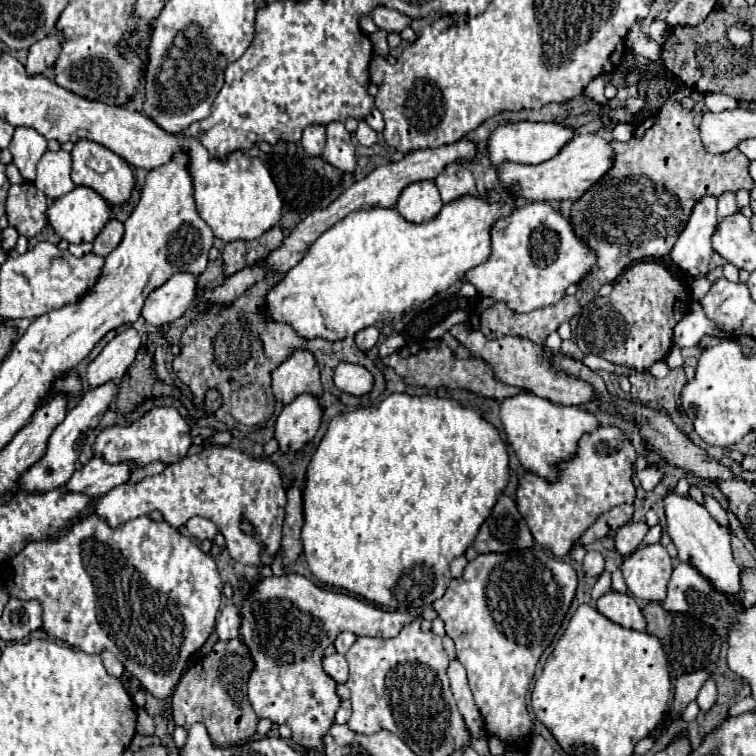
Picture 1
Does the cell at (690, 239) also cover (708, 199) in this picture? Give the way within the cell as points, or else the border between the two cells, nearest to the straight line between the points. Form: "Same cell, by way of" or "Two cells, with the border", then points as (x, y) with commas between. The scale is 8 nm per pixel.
Same cell, by way of (694, 228), (710, 217)

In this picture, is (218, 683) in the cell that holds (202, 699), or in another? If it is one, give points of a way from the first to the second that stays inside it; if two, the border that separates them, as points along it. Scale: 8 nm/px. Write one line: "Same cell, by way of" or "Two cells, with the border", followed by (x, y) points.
Same cell, by way of (204, 699)

